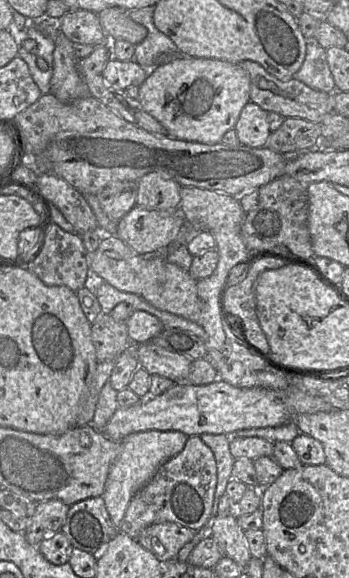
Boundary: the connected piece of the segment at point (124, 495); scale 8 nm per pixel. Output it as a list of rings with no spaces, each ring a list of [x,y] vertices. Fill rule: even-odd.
[[[149,430],[129,434],[120,441],[120,453],[110,468],[101,495],[114,526],[118,528],[121,524],[133,496],[150,482],[162,464],[183,450],[188,437],[180,431]]]

